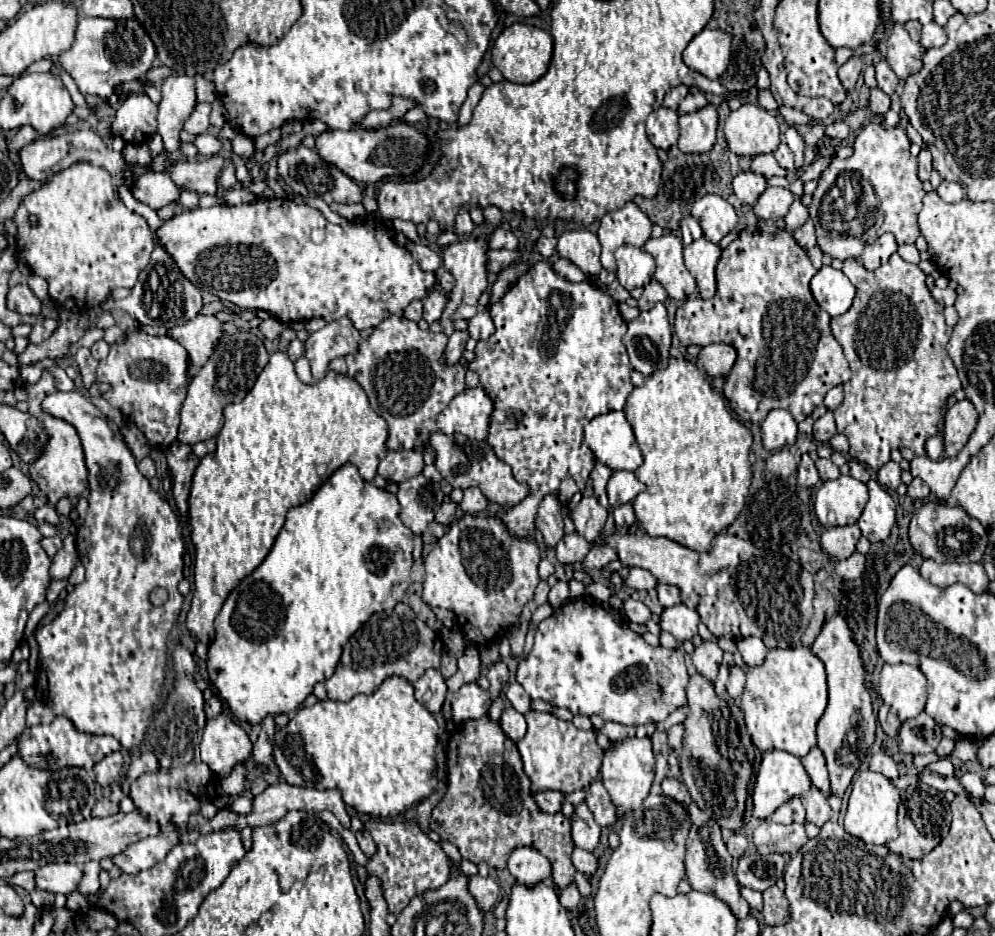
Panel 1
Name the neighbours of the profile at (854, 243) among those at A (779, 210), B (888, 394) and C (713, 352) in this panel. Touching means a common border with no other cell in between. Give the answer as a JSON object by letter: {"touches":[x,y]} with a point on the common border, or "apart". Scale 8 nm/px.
{"A":"apart","B":{"touches":[851,258]},"C":"apart"}

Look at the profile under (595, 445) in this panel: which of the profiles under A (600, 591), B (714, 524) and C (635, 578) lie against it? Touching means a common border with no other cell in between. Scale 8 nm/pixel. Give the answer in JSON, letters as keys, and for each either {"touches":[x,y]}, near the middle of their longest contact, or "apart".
{"A":"apart","B":{"touches":[635,439]},"C":"apart"}

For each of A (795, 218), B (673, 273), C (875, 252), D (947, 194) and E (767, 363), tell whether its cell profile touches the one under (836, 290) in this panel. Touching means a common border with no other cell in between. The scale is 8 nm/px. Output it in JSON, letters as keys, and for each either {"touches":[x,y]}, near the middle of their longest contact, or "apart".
{"A":"apart","B":"apart","C":"apart","D":"apart","E":{"touches":[815,299]}}

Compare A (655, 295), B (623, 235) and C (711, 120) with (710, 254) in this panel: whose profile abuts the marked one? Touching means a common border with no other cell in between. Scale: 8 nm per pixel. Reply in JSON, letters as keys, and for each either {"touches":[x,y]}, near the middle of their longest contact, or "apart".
{"A":"apart","B":"apart","C":"apart"}

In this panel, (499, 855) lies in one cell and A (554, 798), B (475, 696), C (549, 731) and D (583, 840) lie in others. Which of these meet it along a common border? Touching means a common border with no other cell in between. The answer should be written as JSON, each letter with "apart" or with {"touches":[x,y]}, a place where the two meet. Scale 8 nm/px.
{"A":{"touches":[541,810]},"B":{"touches":[475,719]},"C":{"touches":[522,765]},"D":{"touches":[570,831]}}

